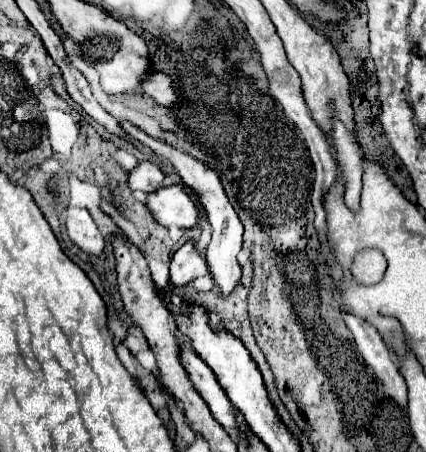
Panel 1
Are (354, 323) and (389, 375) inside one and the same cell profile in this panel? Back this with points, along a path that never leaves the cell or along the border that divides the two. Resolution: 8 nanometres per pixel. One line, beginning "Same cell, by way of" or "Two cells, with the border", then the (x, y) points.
Same cell, by way of (371, 354)

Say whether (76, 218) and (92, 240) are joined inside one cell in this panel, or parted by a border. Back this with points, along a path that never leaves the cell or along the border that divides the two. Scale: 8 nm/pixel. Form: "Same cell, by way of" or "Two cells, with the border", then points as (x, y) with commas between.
Same cell, by way of (83, 241)

